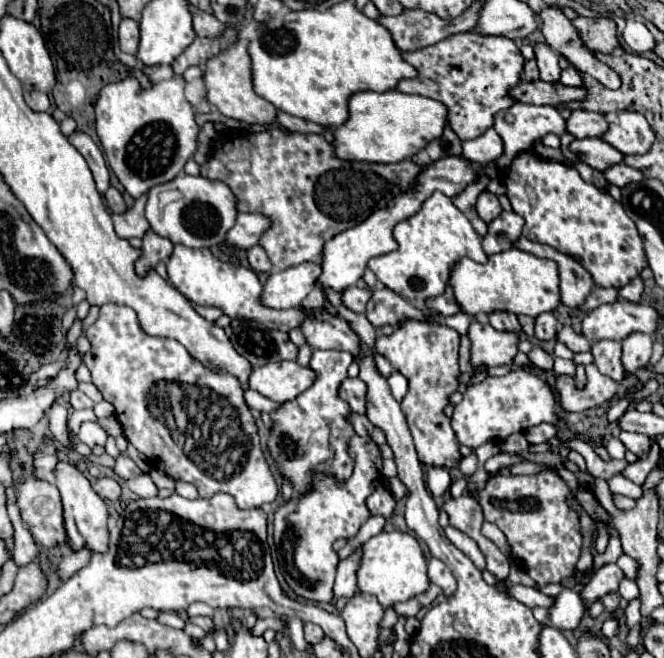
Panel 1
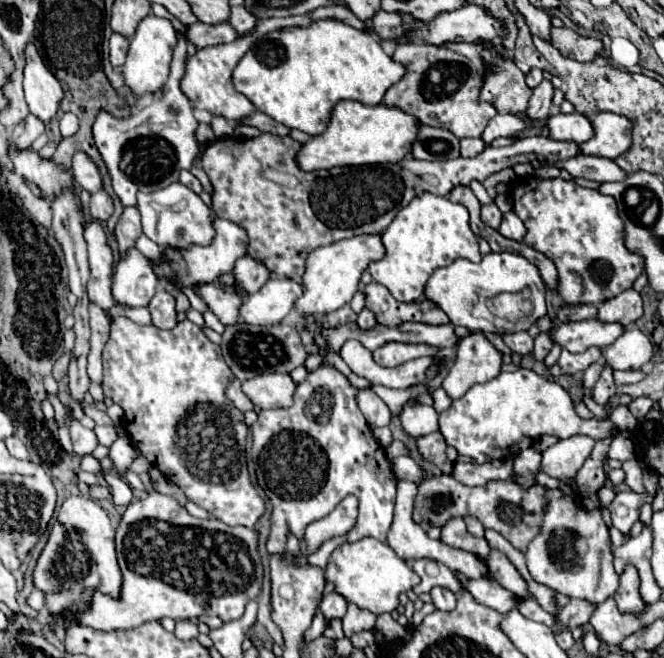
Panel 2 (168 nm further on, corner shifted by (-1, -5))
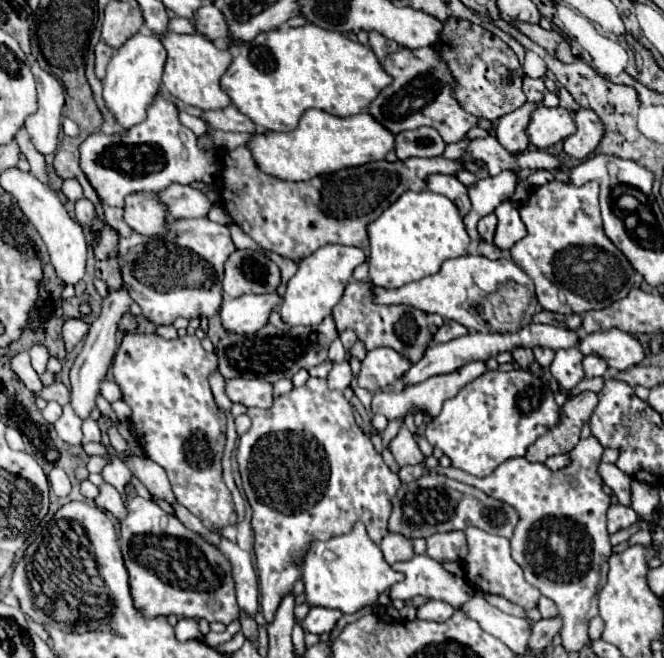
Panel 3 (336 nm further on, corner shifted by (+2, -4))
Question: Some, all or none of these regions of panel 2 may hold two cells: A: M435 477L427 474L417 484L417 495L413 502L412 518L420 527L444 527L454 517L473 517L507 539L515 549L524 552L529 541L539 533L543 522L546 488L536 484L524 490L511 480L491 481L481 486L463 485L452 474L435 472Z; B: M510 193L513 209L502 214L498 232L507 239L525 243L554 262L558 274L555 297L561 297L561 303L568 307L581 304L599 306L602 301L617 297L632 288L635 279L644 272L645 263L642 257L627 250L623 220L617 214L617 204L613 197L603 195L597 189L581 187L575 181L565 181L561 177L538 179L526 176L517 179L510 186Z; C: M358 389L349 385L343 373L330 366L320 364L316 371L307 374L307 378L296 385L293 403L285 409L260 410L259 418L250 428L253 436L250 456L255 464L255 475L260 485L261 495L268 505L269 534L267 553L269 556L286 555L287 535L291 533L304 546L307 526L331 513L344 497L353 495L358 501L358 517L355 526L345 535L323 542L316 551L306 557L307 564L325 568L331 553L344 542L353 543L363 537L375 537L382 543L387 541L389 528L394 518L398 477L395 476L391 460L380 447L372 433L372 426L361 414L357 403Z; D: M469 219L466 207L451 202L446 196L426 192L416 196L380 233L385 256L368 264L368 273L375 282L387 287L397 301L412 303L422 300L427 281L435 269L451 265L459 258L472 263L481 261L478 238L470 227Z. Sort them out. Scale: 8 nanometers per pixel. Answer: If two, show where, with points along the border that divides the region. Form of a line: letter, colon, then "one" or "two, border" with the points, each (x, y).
A: one
B: two, border (512, 209), (526, 229), (523, 241)
C: one
D: one

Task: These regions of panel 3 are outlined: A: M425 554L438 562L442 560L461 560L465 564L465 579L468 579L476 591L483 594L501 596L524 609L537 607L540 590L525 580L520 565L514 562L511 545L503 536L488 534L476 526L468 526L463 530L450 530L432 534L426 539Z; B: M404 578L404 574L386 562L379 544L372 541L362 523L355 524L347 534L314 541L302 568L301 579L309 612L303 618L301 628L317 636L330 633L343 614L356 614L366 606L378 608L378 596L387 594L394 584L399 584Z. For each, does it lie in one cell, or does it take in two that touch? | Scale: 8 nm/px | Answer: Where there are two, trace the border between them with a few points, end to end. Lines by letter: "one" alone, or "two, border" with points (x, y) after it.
A: two, border (464, 531), (463, 534), (466, 538), (468, 551), (463, 561)
B: two, border (308, 607), (312, 605), (334, 607), (343, 613)

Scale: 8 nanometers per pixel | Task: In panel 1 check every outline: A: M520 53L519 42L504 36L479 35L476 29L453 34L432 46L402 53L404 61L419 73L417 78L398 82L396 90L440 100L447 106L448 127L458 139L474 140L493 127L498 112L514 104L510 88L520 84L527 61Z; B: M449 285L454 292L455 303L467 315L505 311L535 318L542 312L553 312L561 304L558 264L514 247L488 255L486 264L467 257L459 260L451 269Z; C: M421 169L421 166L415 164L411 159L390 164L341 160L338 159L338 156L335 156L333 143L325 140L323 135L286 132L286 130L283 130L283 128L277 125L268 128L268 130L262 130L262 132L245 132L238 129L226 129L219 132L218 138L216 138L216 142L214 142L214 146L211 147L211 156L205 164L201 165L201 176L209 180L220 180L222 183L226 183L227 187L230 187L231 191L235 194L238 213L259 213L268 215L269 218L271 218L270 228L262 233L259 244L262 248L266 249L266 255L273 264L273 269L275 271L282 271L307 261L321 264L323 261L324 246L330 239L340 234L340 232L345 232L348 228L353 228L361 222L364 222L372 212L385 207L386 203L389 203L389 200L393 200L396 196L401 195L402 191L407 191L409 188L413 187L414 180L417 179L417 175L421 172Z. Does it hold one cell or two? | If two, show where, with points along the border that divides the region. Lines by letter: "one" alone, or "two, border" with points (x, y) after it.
A: one
B: one
C: one

